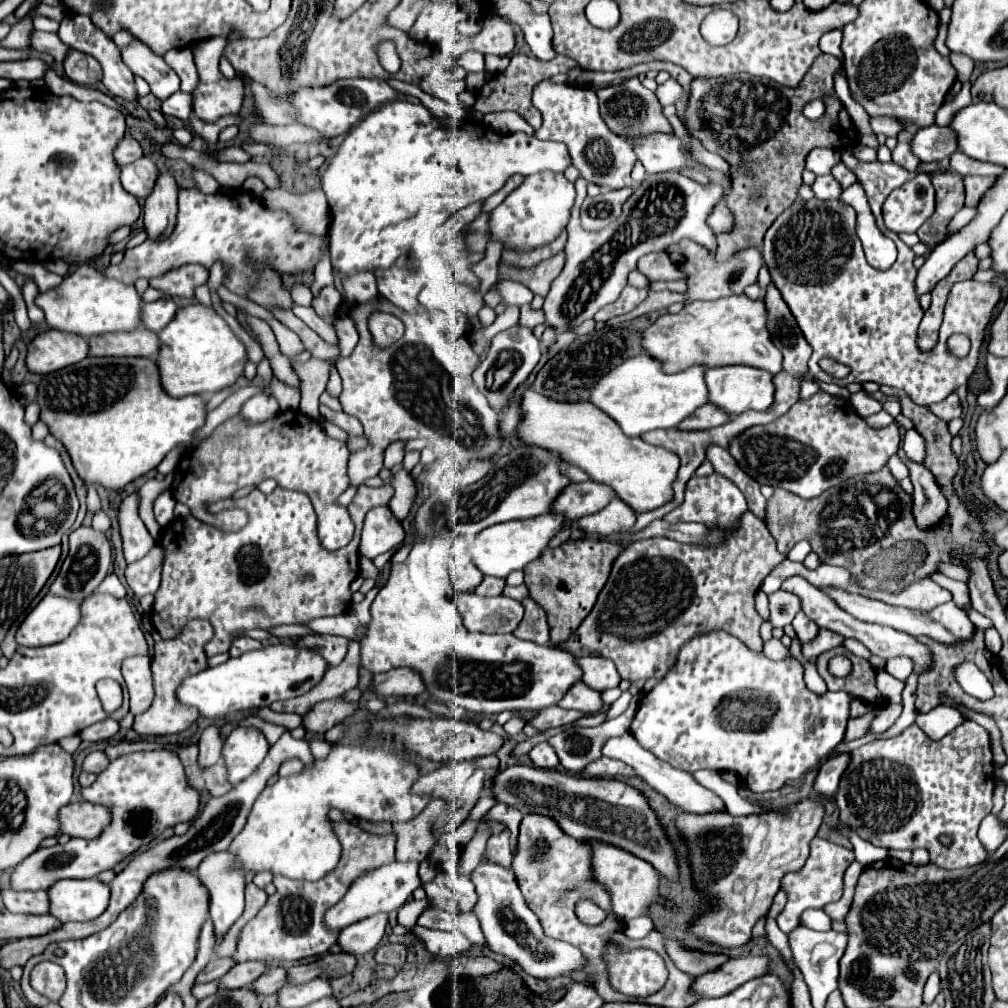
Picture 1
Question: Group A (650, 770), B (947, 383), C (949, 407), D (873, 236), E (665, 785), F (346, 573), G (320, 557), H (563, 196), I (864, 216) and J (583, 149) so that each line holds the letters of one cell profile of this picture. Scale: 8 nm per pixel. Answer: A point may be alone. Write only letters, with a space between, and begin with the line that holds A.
A E
B
C
D I
F G
H
J

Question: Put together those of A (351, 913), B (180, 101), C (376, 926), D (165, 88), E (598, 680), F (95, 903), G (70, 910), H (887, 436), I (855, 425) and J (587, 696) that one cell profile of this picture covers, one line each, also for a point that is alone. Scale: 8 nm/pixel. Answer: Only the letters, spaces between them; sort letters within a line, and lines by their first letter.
A
B
C
D
E
F G
H I
J

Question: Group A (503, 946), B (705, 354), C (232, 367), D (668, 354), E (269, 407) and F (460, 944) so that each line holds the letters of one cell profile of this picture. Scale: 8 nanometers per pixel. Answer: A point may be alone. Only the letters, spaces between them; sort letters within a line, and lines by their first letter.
A
B D
C
E
F

